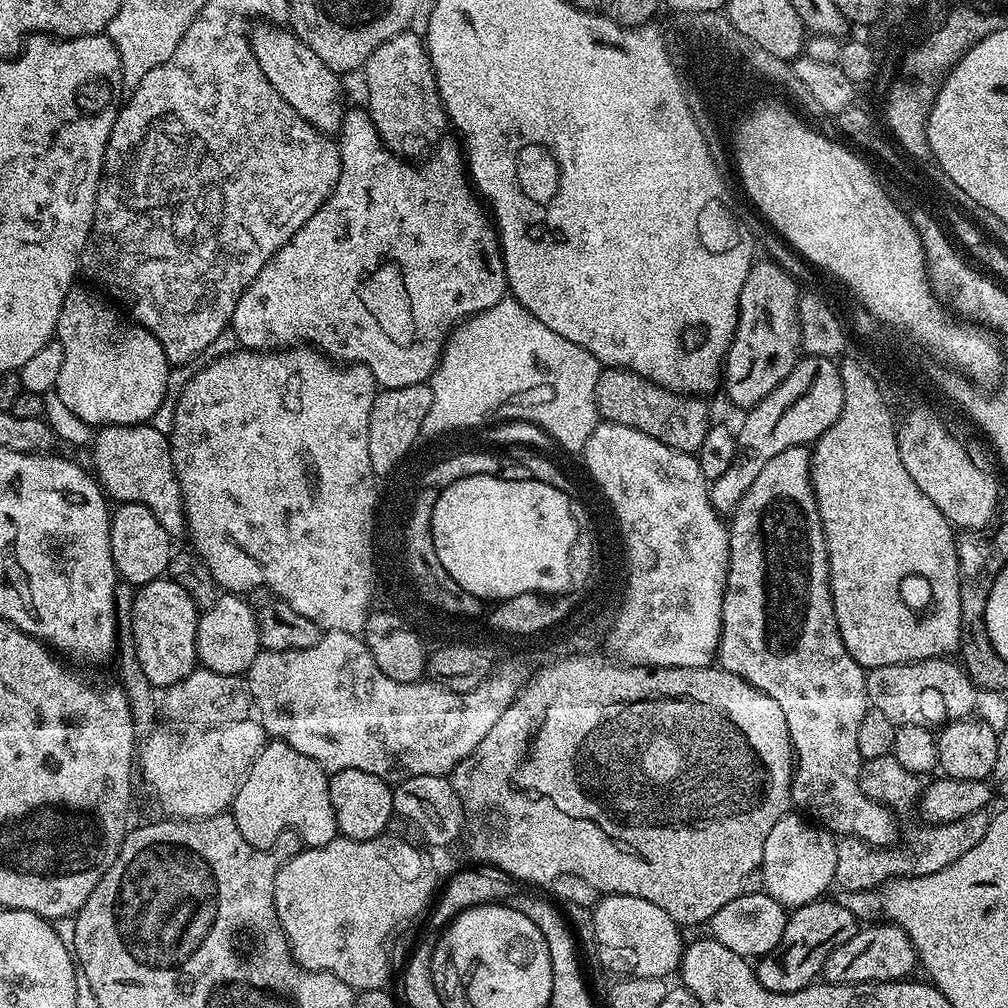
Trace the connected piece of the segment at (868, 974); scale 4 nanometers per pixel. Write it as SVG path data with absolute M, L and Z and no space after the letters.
M891 922L877 923L877 928L861 927L842 946L838 946L824 963L823 979L829 984L881 984L907 980L917 971L918 957L912 939Z

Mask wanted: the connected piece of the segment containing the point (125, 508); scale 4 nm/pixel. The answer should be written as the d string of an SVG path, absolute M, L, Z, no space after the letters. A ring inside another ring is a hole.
M120 504L117 509L112 512L110 522L110 550L117 577L133 586L161 579L167 573L168 563L174 553L174 538L162 530L158 518L154 518L146 506Z

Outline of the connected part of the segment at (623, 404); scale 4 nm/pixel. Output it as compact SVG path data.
M604 368L596 387L596 410L607 423L642 430L642 434L650 434L674 450L693 454L699 453L702 438L714 420L704 400L696 394L666 390L625 368Z

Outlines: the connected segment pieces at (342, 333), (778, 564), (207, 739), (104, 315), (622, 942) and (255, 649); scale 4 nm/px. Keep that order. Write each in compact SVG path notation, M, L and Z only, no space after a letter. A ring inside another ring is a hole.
M349 107L342 118L338 133L340 145L338 182L323 206L272 255L270 262L262 266L258 278L254 278L254 282L250 282L250 286L246 286L246 290L238 297L238 306L234 306L230 325L236 335L237 345L241 349L254 352L311 346L317 352L324 353L329 360L339 362L341 365L364 364L370 370L370 374L374 374L381 389L414 386L431 381L432 374L440 362L440 354L444 351L453 328L467 320L469 316L476 316L482 310L490 310L490 306L498 306L498 302L502 302L509 295L504 259L500 253L500 238L496 235L493 221L485 205L478 199L466 175L466 157L461 145L455 139L454 141L448 139L441 139L427 159L420 162L425 164L409 162L384 147L380 135L376 133L374 122L363 107Z
M807 447L782 450L770 462L762 466L762 474L754 478L750 490L742 498L742 502L736 507L736 511L730 517L728 530L730 542L730 558L728 559L728 581L724 591L722 602L722 630L720 631L720 646L718 649L718 664L730 674L741 676L750 686L762 690L762 694L770 694L782 714L786 714L786 722L792 739L792 751L794 753L794 771L792 774L792 803L805 817L811 818L817 825L823 826L837 837L853 836L862 842L871 844L873 848L887 850L897 843L900 836L900 824L896 821L897 813L889 805L880 804L877 800L866 798L866 794L860 790L860 770L862 761L858 754L858 730L862 727L862 718L870 710L868 695L866 694L866 682L864 677L866 670L846 650L842 642L842 634L838 630L838 622L834 618L834 606L832 605L832 591L828 581L828 551L826 550L826 538L822 530L822 518L818 510L816 492L812 488L812 458Z
M249 718L242 722L226 722L217 728L200 730L183 744L176 736L171 736L166 729L157 727L143 737L138 748L138 776L144 779L150 795L156 799L163 815L168 818L182 820L205 820L207 816L218 816L227 813L232 807L238 790L242 790L242 782L246 782L246 774L250 774L250 766L262 754L270 737L264 731L259 719Z
M74 286L62 302L55 335L62 346L62 370L58 370L54 390L62 398L63 405L88 425L147 424L158 408L165 404L170 392L170 365L162 350L162 342L158 342L148 328L121 315L111 303L103 304L98 297L92 296L93 289L88 288Z
M609 896L597 899L595 908L591 909L590 932L600 932L597 940L604 940L604 948L608 952L632 952L628 960L632 960L632 968L636 968L636 976L642 978L671 977L679 969L680 959L684 957L686 940L680 937L681 925L666 914L666 910L654 906L654 902L646 902L646 898L630 898L629 896Z
M220 594L209 609L200 612L196 635L199 667L214 670L214 674L244 676L260 651L256 612L244 601L243 595Z

